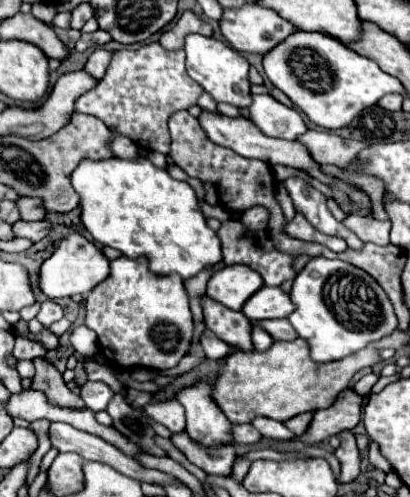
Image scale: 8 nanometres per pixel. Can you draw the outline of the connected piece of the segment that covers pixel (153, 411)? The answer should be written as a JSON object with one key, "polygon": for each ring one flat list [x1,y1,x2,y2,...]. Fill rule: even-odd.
{"polygon":[[177,399,149,403,143,411,153,421,165,425,171,433,183,433,185,431,185,411,183,411,183,405,179,405]]}

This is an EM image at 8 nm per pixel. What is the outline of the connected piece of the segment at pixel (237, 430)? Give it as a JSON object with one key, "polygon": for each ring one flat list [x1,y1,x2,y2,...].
{"polygon":[[233,425,233,435,237,443,245,445,257,445,263,439,253,425]]}

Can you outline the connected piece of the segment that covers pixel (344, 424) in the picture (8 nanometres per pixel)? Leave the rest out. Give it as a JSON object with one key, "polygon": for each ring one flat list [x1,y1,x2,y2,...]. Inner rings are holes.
{"polygon":[[351,387,339,393,337,401,329,409,315,411,315,417,311,421,311,427,307,429,307,435,295,437,295,441,303,443,319,443,331,435,337,435,339,431,351,431,361,417,361,395,355,393]]}

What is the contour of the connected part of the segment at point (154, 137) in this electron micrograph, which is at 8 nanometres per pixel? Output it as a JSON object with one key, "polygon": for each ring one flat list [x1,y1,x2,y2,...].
{"polygon":[[159,43,141,49,119,49,113,53,105,77,75,103,77,113,101,119,111,131,129,137,145,151,169,153,171,137,167,121,175,111,197,103,201,87,185,71,185,51,167,51]]}

